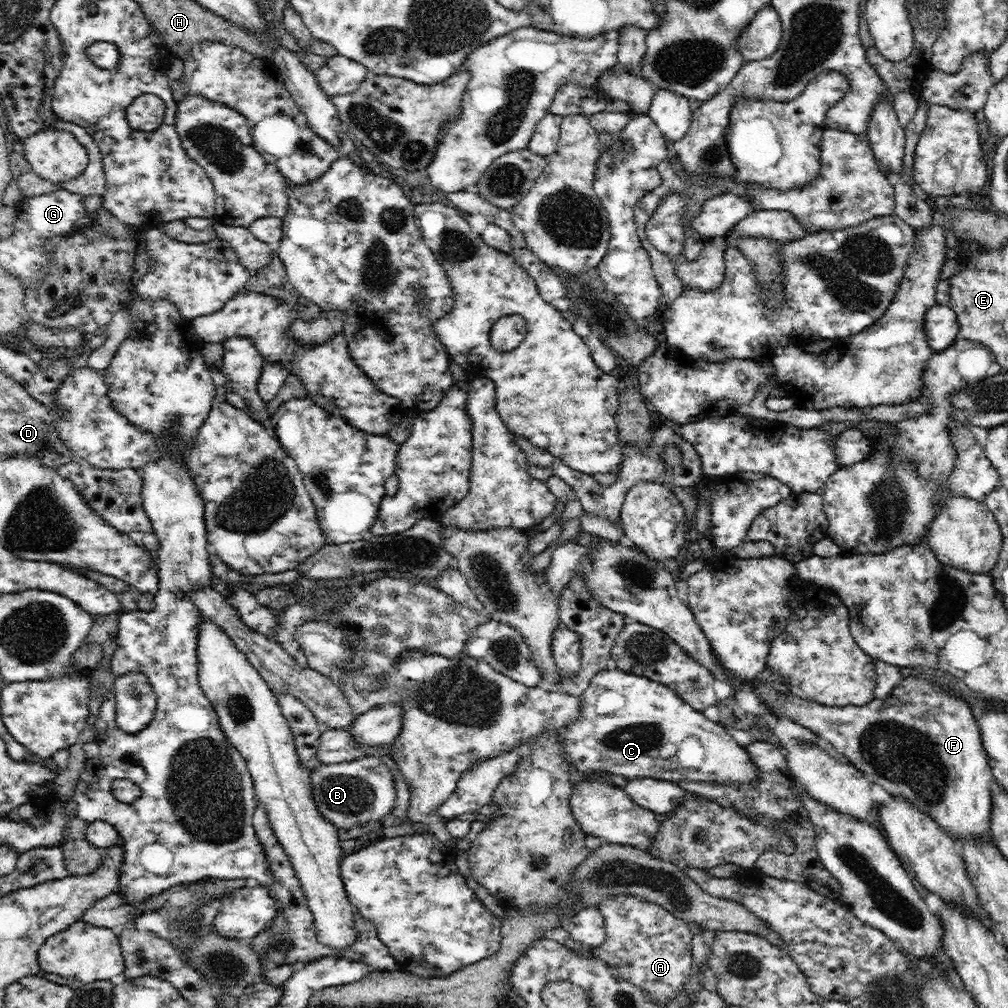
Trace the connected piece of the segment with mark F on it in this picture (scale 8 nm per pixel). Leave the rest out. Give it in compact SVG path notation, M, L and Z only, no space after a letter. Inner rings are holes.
M907 677L892 688L883 699L872 699L862 706L827 707L818 704L799 687L792 687L784 695L770 683L750 682L754 696L763 702L773 714L788 718L809 728L820 738L846 755L850 763L859 768L871 784L878 784L894 797L902 797L930 816L952 839L984 839L990 836L994 776L982 743L980 727L968 702L956 697L954 690L934 690L932 682L917 677Z

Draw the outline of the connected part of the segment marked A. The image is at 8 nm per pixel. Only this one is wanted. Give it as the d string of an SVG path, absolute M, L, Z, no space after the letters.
M618 896L606 898L597 905L604 917L605 940L590 951L602 962L610 965L618 977L640 987L654 1003L672 1000L685 990L685 984L692 975L693 931L687 922L668 912L654 901L644 900L639 896Z

